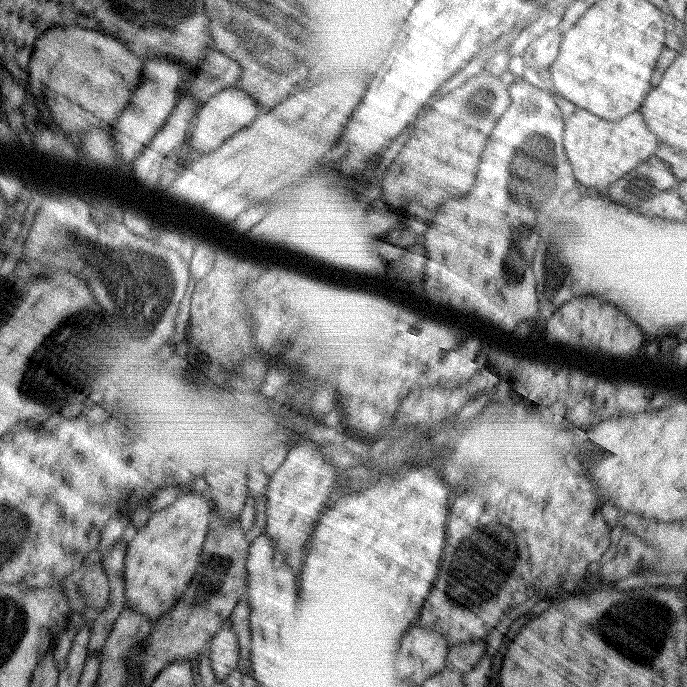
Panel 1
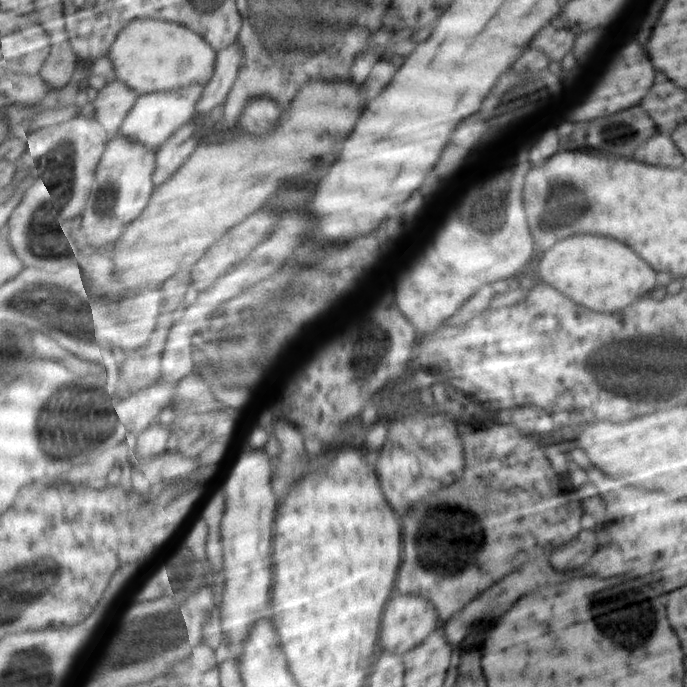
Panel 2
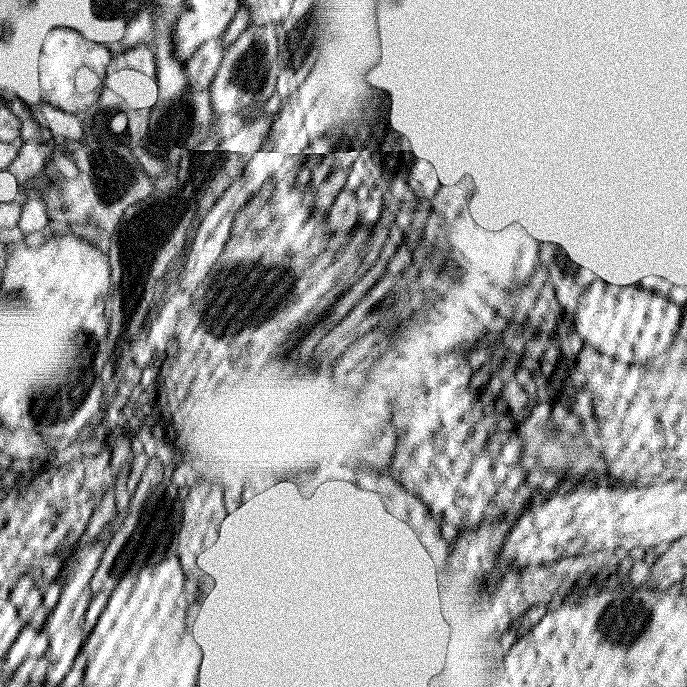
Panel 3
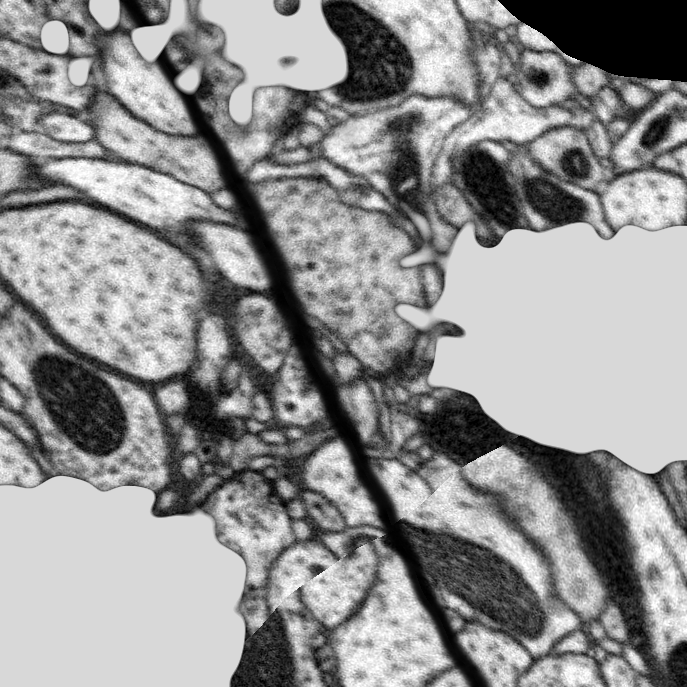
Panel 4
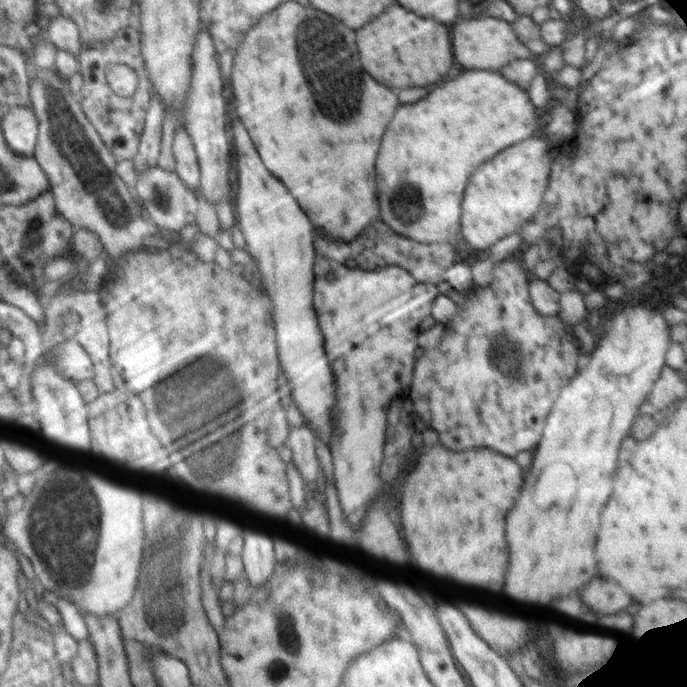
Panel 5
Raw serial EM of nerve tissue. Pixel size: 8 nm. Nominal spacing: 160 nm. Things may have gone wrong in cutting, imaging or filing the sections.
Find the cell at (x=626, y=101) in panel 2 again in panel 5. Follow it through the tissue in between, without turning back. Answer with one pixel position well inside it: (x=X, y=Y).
(x=397, y=49)

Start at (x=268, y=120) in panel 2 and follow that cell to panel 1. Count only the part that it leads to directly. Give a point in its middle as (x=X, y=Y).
(x=230, y=113)

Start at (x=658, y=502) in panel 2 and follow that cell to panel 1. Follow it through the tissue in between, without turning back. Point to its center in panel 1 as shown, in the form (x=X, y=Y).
(x=680, y=543)

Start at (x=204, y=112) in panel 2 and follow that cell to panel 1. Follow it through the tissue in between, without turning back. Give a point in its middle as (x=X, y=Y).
(x=220, y=73)

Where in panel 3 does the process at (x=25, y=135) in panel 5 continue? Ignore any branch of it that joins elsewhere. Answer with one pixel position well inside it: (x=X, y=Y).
(x=208, y=14)

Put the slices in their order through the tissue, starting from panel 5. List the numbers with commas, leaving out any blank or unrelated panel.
5, 3, 4, 1, 2

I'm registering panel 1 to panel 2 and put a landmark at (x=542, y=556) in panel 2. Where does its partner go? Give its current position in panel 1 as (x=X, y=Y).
(x=572, y=577)

